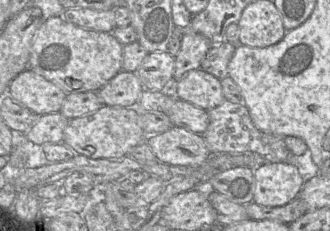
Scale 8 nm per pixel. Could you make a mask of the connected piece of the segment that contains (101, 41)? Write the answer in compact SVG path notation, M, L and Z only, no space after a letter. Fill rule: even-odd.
M53 16L41 24L34 36L28 69L42 75L66 94L98 91L122 71L123 46L111 32L82 28L61 16Z

